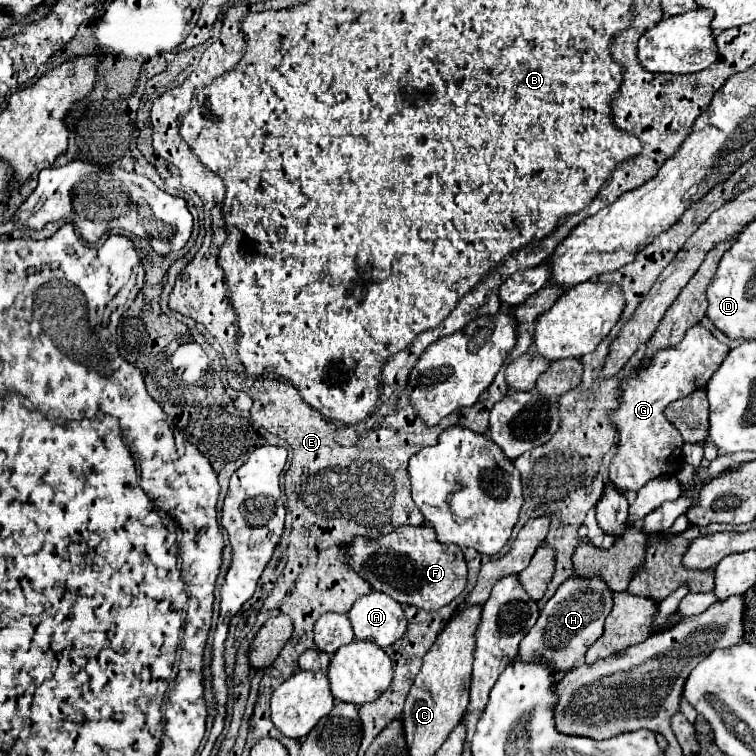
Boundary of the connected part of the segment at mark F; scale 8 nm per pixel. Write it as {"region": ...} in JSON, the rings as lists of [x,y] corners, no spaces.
{"region":[[[398,526],[396,530],[370,540],[354,536],[340,546],[346,564],[368,584],[392,596],[400,604],[414,604],[422,610],[440,610],[450,604],[466,588],[466,560],[456,544],[442,544],[436,540],[432,526]]]}

